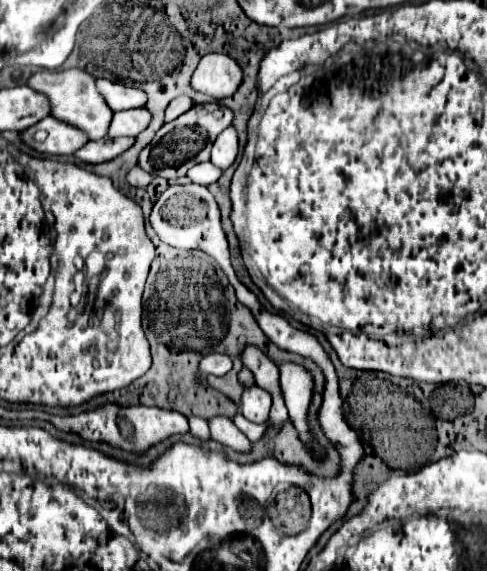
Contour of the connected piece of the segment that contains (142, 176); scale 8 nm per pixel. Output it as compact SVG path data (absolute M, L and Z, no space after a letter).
M134 166L130 172L128 172L128 182L132 184L132 186L136 186L136 188L146 188L150 182L152 182L152 174L150 172L146 172L146 170L142 170L140 166Z

